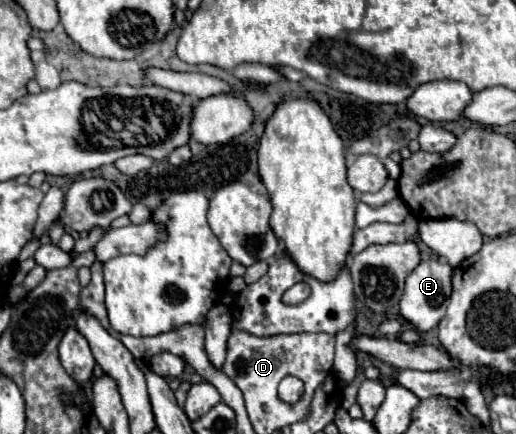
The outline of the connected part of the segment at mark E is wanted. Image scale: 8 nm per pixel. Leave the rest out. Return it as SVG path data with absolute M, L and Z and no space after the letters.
M434 259L434 261L422 261L406 277L404 295L402 295L402 301L400 301L400 315L406 321L410 321L412 325L416 325L418 331L432 329L444 317L446 307L448 307L448 299L450 299L450 277L452 277L452 271L454 269L450 265L446 265L446 261Z

